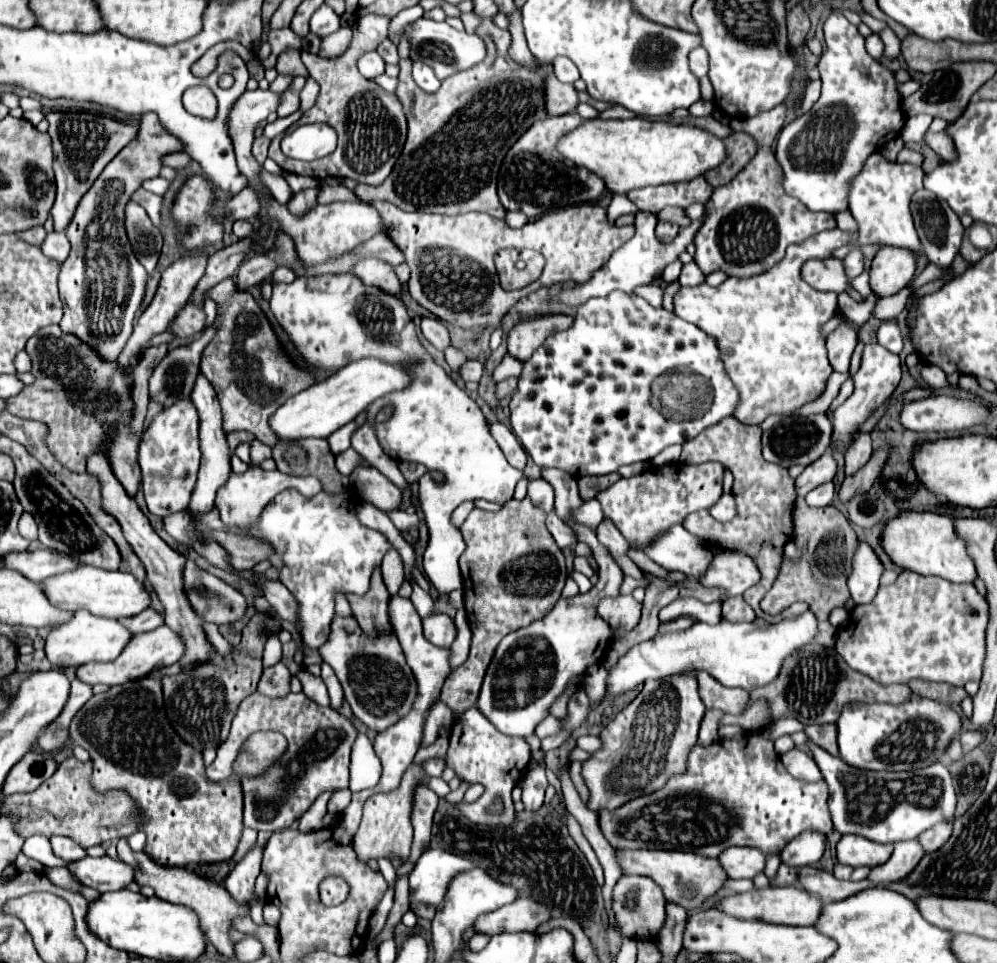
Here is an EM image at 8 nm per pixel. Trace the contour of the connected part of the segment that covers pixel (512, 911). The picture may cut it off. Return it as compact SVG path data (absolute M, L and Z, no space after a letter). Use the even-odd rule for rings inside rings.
M518 898L514 904L506 904L486 916L478 918L476 930L484 934L502 934L502 932L536 932L538 926L550 922L552 914L544 904L538 904L528 898Z

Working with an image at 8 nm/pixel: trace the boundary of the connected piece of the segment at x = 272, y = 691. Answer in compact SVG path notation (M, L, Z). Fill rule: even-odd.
M278 662L276 666L270 666L264 670L262 678L260 678L260 684L258 684L258 690L266 696L286 696L290 692L290 670Z

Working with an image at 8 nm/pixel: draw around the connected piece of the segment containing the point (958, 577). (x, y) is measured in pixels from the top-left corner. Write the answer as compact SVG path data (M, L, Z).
M906 512L906 516L898 516L886 524L882 542L892 562L904 570L914 570L924 576L940 576L954 584L974 582L978 578L976 564L968 554L968 544L958 536L954 520L946 514Z

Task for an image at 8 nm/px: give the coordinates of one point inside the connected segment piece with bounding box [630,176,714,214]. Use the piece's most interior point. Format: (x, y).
(652, 199)

